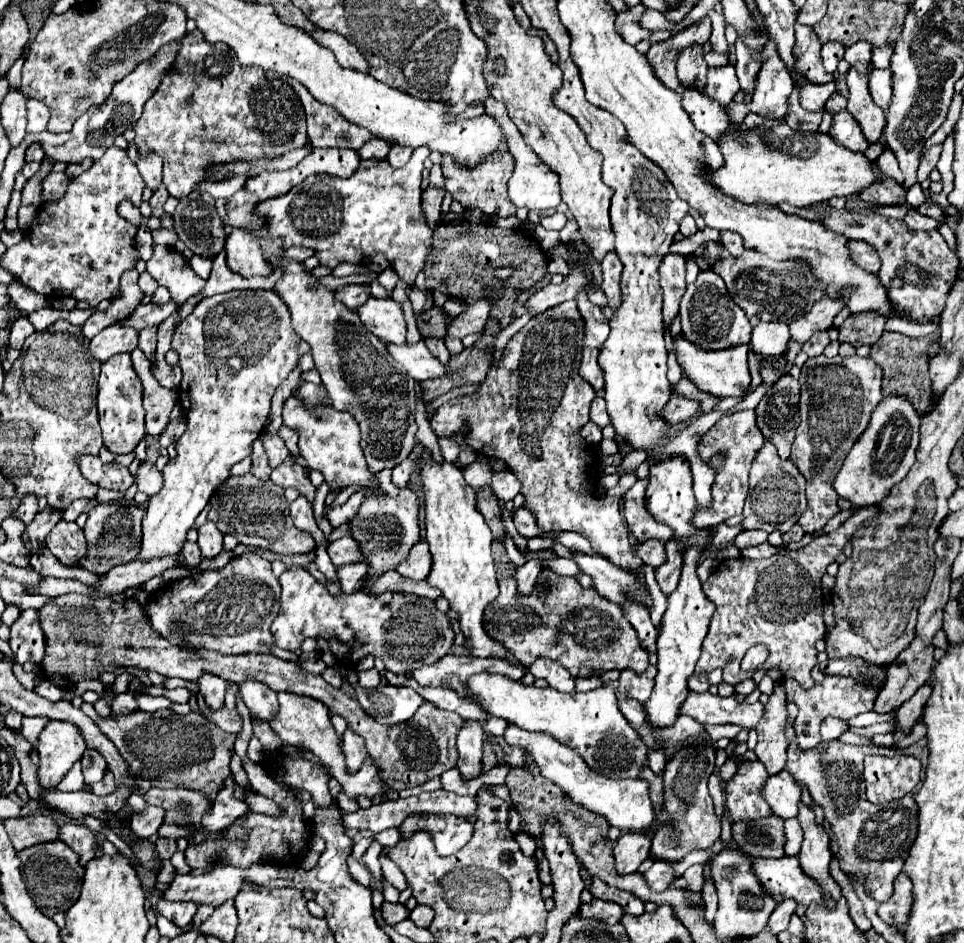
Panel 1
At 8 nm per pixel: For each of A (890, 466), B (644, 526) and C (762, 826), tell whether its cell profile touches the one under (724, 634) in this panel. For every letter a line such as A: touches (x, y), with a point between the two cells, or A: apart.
A: touches (868, 505)
B: apart
C: apart

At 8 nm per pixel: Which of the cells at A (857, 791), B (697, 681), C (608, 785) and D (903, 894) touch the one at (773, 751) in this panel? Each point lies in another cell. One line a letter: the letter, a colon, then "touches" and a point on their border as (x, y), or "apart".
A: touches (785, 735)
B: apart
C: apart
D: apart

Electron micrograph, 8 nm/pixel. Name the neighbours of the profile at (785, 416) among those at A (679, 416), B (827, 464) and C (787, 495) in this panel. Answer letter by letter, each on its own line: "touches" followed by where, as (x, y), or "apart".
A: apart
B: touches (799, 417)
C: touches (776, 449)

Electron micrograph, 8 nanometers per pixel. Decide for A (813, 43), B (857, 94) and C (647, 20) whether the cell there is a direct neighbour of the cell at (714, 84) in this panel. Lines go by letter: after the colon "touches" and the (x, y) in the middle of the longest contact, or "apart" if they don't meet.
A: apart
B: apart
C: apart

